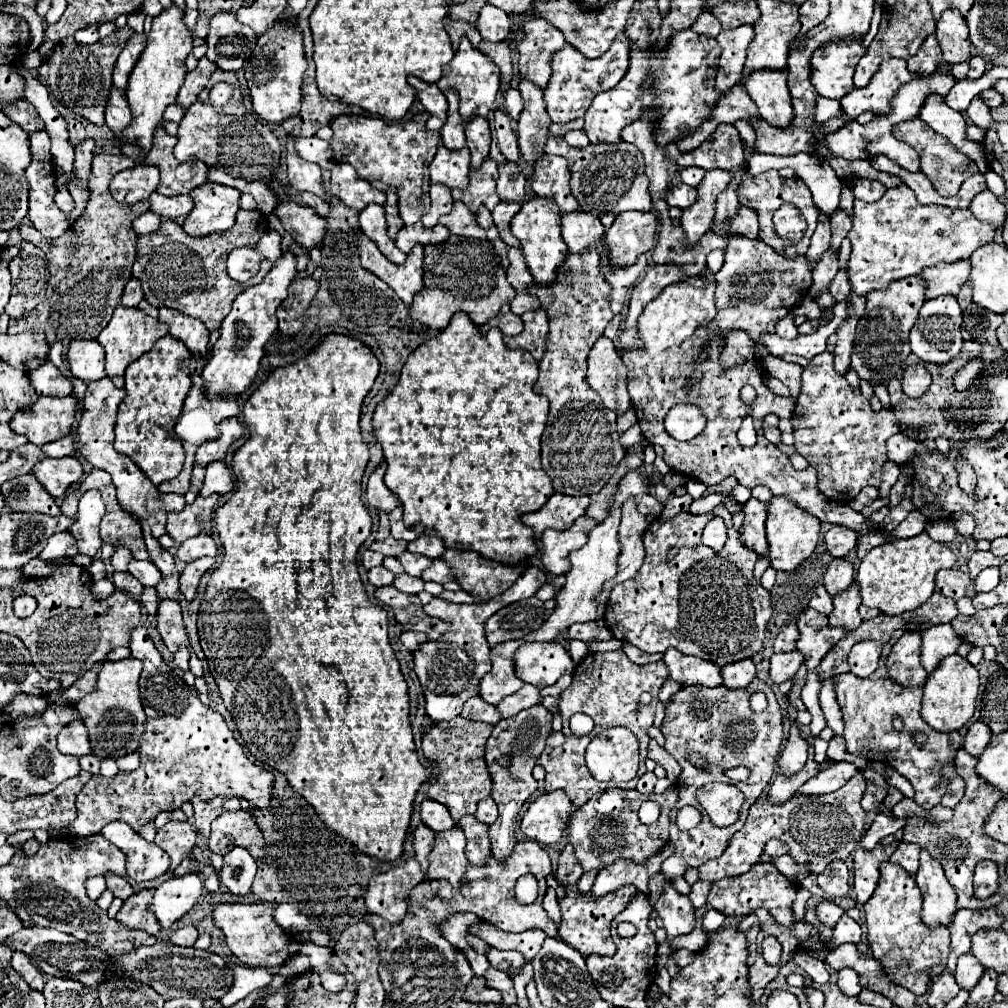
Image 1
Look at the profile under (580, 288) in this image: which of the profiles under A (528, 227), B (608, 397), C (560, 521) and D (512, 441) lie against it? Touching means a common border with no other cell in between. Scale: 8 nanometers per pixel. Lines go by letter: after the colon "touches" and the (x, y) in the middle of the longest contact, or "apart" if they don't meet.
A: touches (556, 274)
B: touches (590, 386)
C: touches (571, 495)
D: touches (544, 428)

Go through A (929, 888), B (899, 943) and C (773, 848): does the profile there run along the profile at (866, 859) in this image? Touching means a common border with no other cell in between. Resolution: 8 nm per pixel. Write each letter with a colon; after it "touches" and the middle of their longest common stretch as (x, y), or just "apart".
A: apart
B: touches (877, 882)
C: apart

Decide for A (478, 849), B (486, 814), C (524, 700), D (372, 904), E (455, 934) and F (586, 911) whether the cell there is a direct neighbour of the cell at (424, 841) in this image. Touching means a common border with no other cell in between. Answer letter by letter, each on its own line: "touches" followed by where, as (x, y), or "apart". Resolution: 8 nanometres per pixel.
A: apart
B: apart
C: apart
D: touches (419, 865)
E: apart
F: apart

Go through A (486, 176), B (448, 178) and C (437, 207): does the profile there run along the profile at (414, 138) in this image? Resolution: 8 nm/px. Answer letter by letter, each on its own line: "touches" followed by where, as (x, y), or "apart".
A: apart
B: touches (431, 161)
C: touches (429, 200)

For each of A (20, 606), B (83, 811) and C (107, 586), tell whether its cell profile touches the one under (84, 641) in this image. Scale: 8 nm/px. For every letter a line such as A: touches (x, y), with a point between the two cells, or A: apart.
A: touches (35, 600)
B: touches (129, 634)
C: touches (97, 597)

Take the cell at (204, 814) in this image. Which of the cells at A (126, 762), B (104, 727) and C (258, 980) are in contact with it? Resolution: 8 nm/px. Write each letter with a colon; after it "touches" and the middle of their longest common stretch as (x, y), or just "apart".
A: apart
B: apart
C: apart

